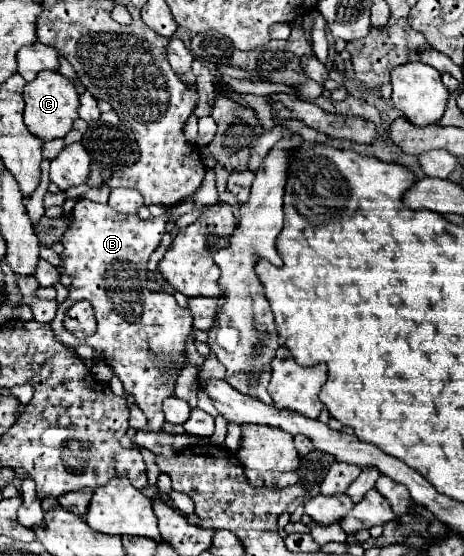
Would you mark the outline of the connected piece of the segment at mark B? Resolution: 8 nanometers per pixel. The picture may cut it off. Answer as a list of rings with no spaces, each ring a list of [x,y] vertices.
[[[87,199],[77,201],[73,209],[73,221],[61,237],[65,247],[61,259],[61,273],[73,279],[69,297],[59,305],[57,317],[51,323],[53,333],[67,345],[77,347],[79,339],[63,327],[63,315],[69,305],[77,301],[89,301],[97,317],[97,331],[85,343],[103,353],[105,363],[121,379],[125,391],[135,397],[135,403],[143,409],[147,425],[134,435],[134,444],[149,449],[155,455],[173,457],[173,433],[163,431],[163,401],[175,395],[177,375],[165,375],[169,365],[157,363],[151,355],[163,357],[181,371],[187,363],[185,341],[193,333],[193,315],[189,309],[181,309],[173,295],[151,293],[147,289],[147,261],[159,247],[165,233],[165,225],[171,221],[171,211],[161,217],[139,219],[137,215],[121,215],[109,205],[99,205]]]

